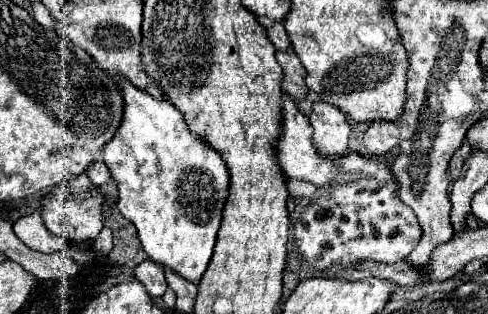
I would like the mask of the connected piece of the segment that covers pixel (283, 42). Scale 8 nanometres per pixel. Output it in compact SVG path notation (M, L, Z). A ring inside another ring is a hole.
M281 22L273 24L271 28L267 28L267 36L269 36L269 40L273 42L273 46L277 50L289 50L291 48L291 40L289 40L289 36L285 32L285 26Z

